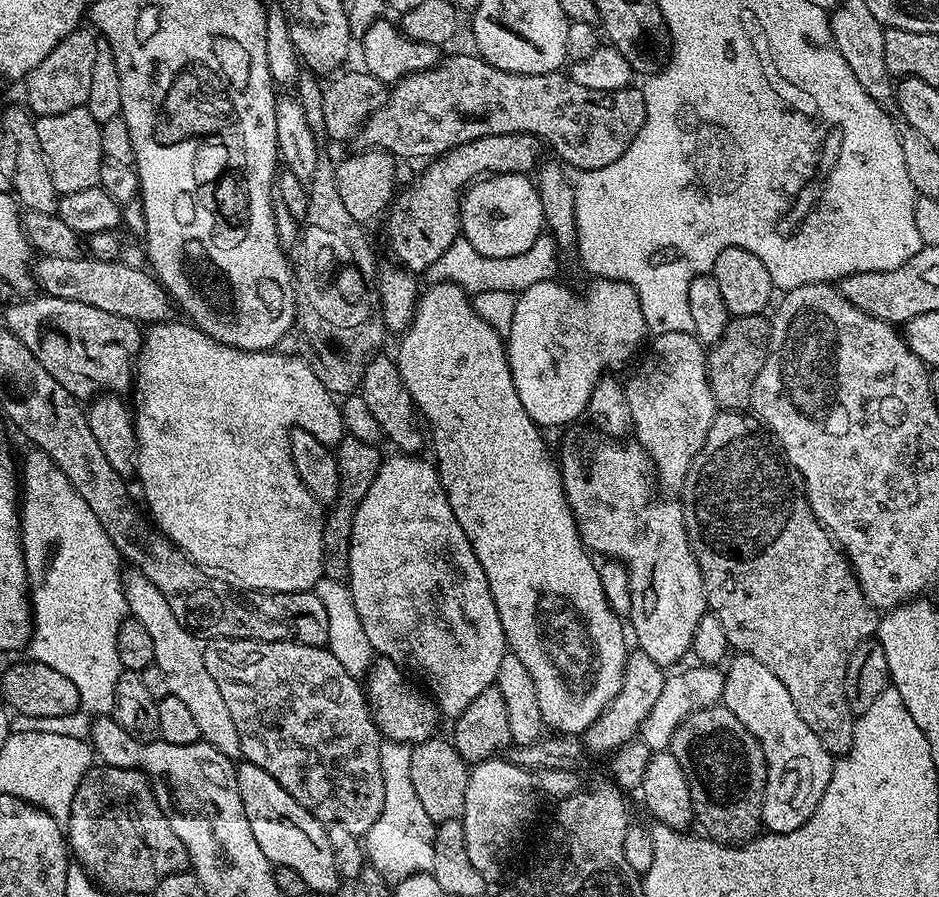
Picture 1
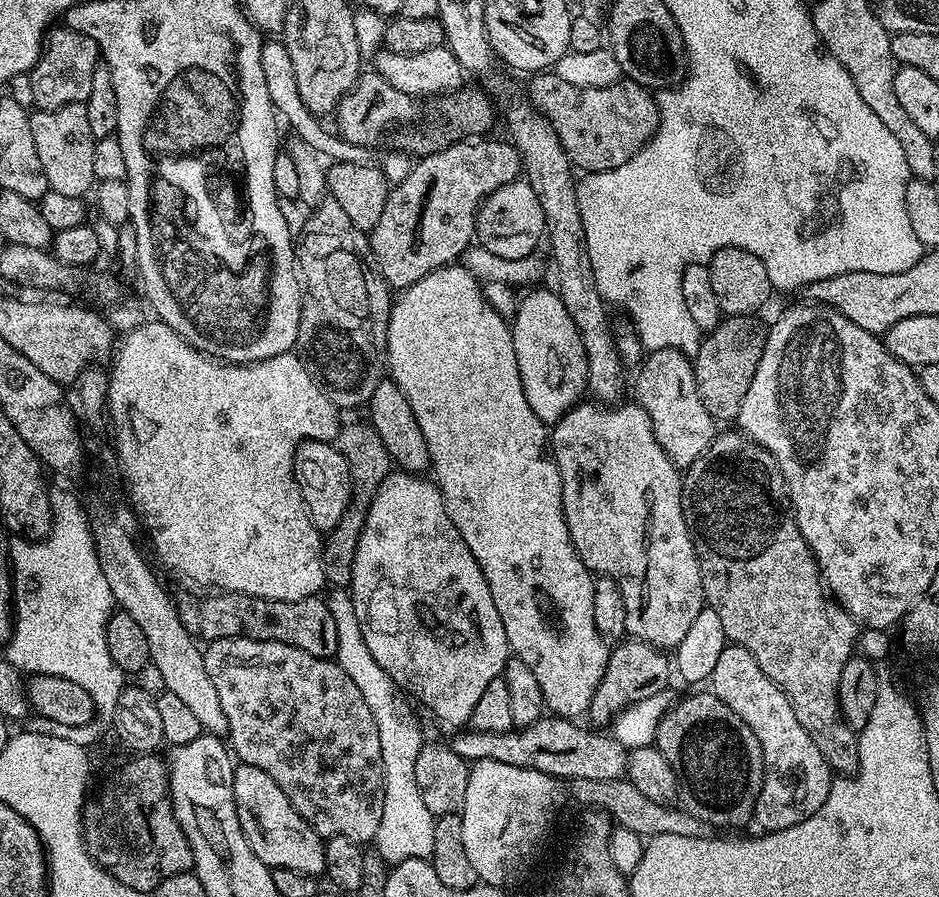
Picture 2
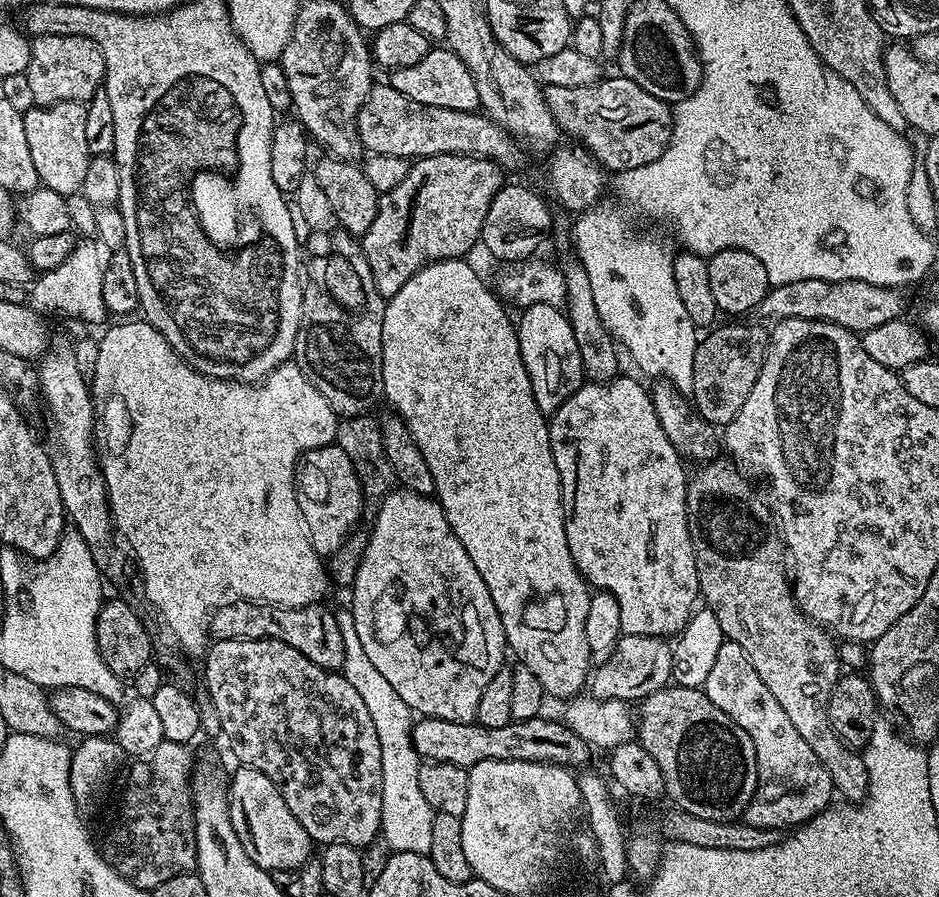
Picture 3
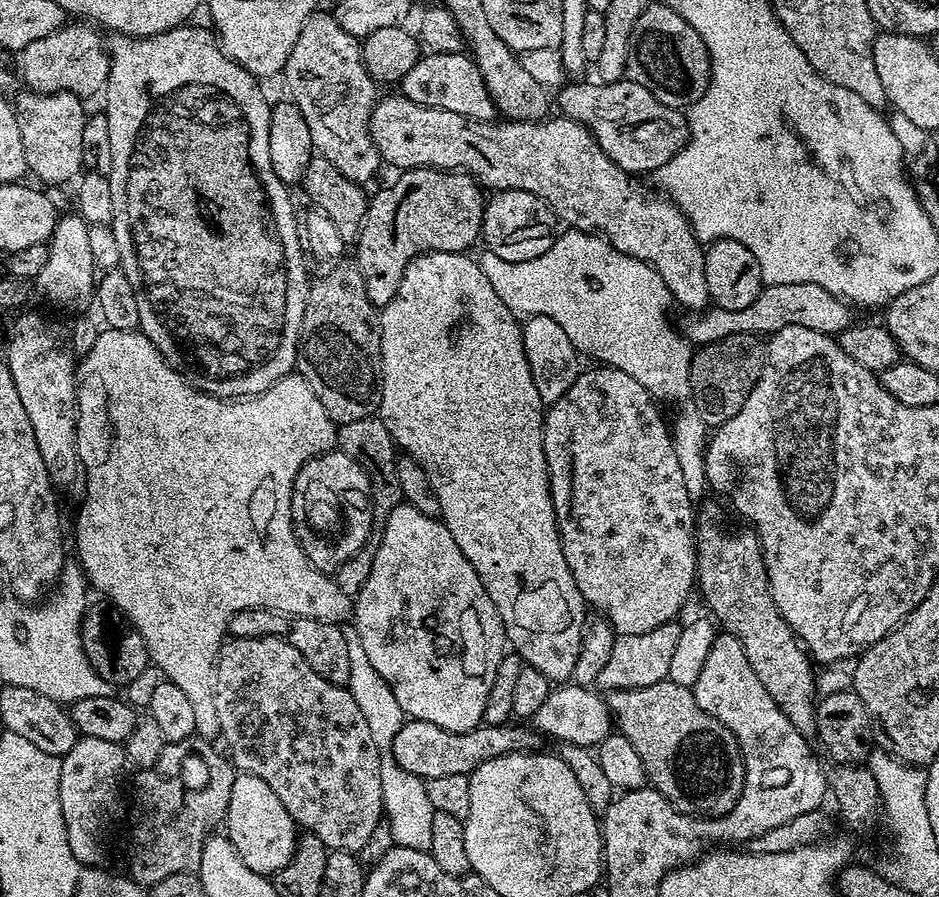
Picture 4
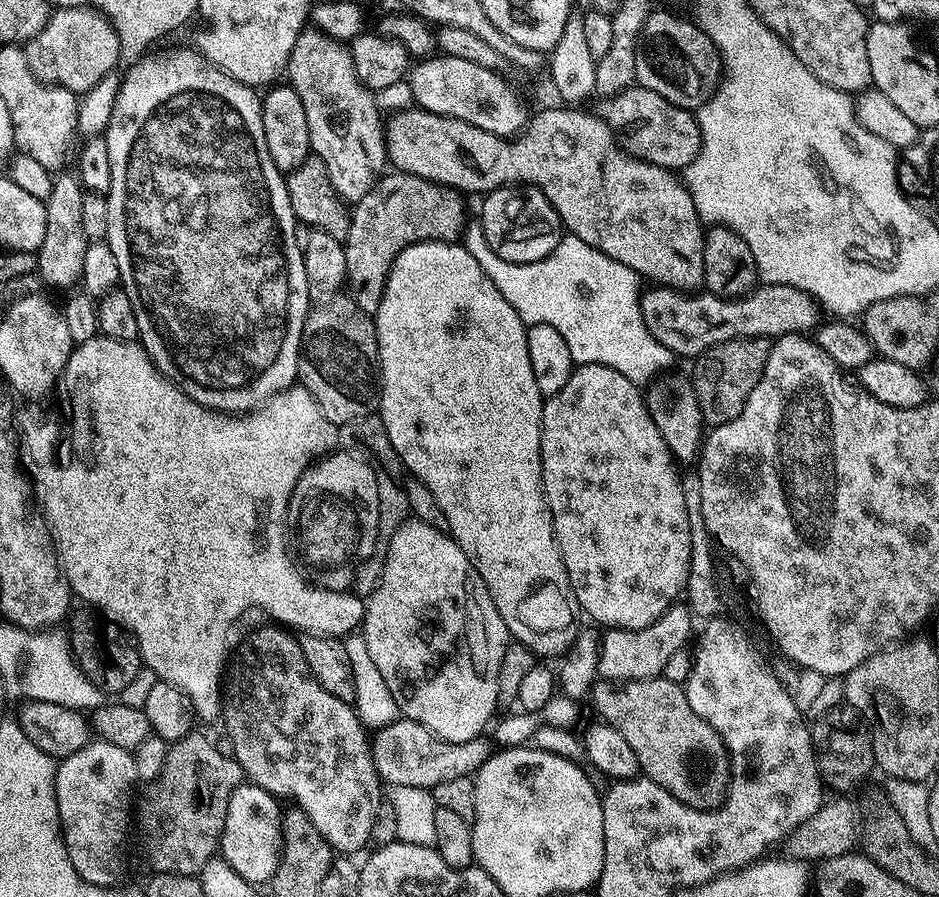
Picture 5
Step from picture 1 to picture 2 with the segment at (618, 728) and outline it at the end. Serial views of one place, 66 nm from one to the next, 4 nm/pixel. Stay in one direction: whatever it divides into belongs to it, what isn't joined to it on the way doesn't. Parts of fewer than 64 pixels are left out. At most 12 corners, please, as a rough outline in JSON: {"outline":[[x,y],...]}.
{"outline":[[645,640],[613,647],[590,716],[611,725],[661,695],[668,660]]}

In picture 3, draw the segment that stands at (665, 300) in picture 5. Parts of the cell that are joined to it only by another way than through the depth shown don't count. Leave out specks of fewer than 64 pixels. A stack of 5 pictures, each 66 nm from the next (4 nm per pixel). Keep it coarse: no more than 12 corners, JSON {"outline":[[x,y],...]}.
{"outline":[[865,280],[769,287],[759,315],[863,334],[899,320],[899,288]]}

